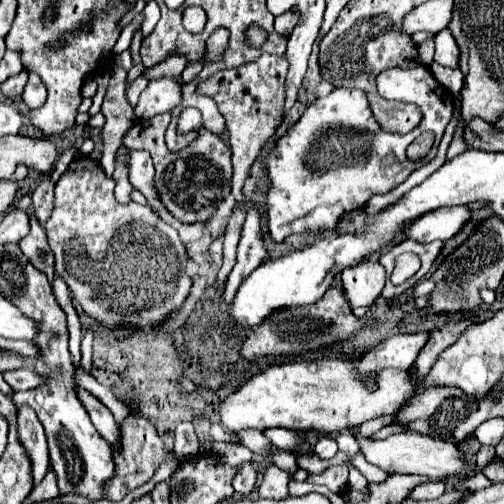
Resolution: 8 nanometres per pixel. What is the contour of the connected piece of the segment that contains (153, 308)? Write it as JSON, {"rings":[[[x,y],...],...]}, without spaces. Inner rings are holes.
{"rings":[[[88,156],[72,160],[56,182],[54,208],[46,222],[46,232],[56,256],[56,272],[64,278],[82,310],[106,328],[130,324],[138,330],[160,330],[160,326],[164,326],[162,322],[170,318],[172,312],[178,312],[190,294],[192,280],[184,272],[188,254],[178,232],[144,204],[120,204],[114,198],[114,182],[104,174],[102,166]]]}

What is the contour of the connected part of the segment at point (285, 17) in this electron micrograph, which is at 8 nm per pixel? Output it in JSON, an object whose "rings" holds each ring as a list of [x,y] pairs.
{"rings":[[[288,11],[275,18],[274,29],[279,34],[291,33],[294,26],[300,20],[300,12]]]}

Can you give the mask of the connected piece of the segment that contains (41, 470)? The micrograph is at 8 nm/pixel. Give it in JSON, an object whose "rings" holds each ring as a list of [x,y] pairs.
{"rings":[[[28,404],[20,406],[20,412],[18,412],[18,436],[20,436],[20,442],[26,448],[28,456],[32,458],[34,484],[38,484],[46,474],[46,468],[50,464],[50,456],[48,456],[44,428],[42,428],[36,412]]]}

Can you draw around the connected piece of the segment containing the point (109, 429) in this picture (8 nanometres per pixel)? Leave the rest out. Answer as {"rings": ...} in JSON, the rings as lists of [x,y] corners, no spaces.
{"rings":[[[78,388],[78,396],[86,408],[86,412],[90,414],[90,420],[94,424],[94,428],[98,430],[98,434],[114,448],[118,450],[118,440],[120,440],[120,426],[118,422],[114,420],[112,412],[98,400],[94,398],[88,390],[84,388]]]}

